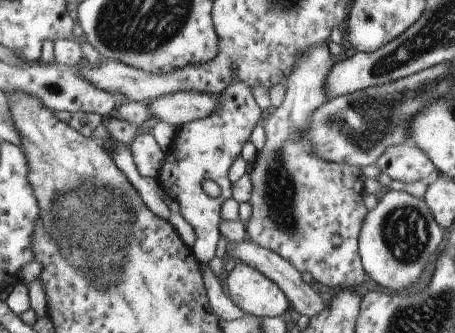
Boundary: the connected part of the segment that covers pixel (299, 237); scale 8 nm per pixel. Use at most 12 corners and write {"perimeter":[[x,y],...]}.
{"perimeter":[[306,50],[249,172],[252,244],[326,289],[360,290],[357,166],[303,137],[330,100]]}

